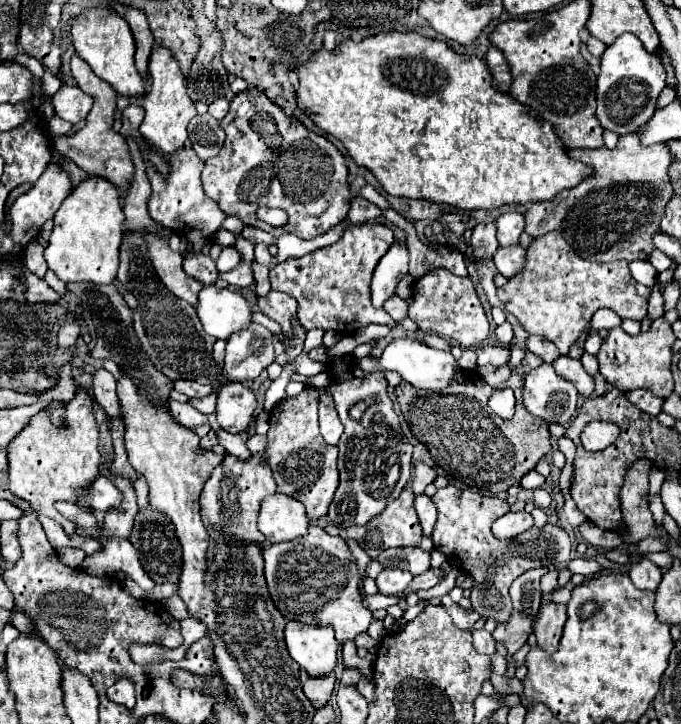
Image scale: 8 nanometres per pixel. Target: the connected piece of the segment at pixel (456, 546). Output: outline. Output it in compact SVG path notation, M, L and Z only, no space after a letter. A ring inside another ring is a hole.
M448 484L446 488L438 488L432 500L438 508L438 522L432 534L434 548L444 552L452 566L460 566L474 576L474 588L470 596L472 608L486 620L490 618L496 624L508 622L512 614L508 588L520 574L540 568L544 564L542 558L560 558L560 568L564 568L570 558L568 534L560 526L552 524L546 524L544 528L532 528L510 542L496 540L490 530L492 522L510 511L510 505L502 498L480 496Z

